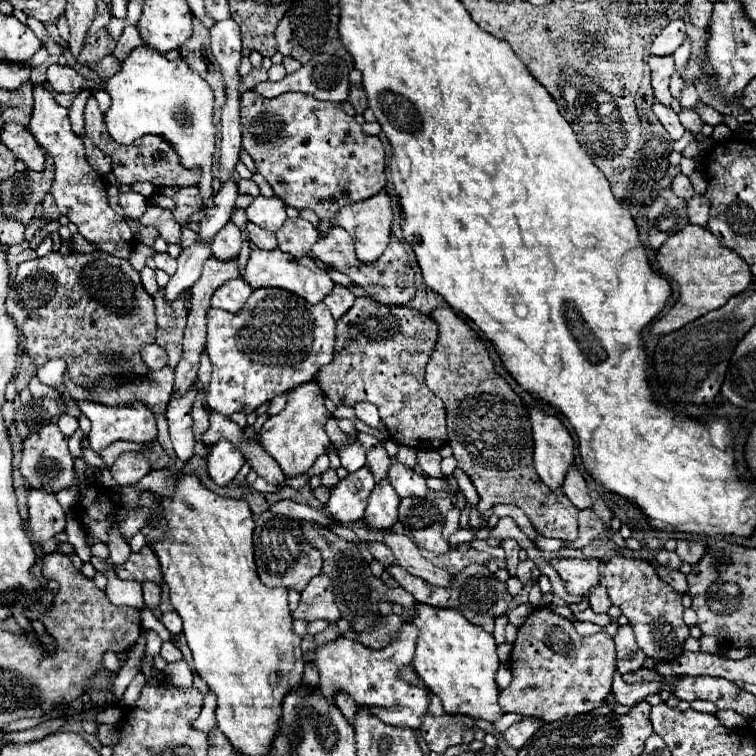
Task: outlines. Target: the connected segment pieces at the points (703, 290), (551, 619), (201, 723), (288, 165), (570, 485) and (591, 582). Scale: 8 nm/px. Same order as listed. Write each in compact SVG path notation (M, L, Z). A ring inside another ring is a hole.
M689 224L679 234L667 238L667 242L657 252L657 264L661 272L667 274L667 278L679 284L681 296L677 298L675 306L653 324L653 334L669 334L673 330L679 330L695 318L721 308L731 296L743 292L753 282L749 270L751 266L741 260L735 250L729 250L729 246L721 246L721 242L717 242L717 238L713 238L713 234L709 234L705 226L701 228Z
M537 608L529 614L525 624L517 632L509 668L513 672L513 682L499 696L501 708L521 716L537 716L543 722L553 722L563 716L587 714L605 702L605 696L611 692L611 680L615 672L615 644L607 632L583 638L567 618L553 614L549 608Z
M207 690L205 696L203 696L203 710L199 714L199 718L195 720L195 728L203 730L203 732L209 732L211 728L215 728L215 694L213 690Z
M247 90L241 96L241 130L243 148L255 160L259 174L289 206L313 210L319 218L333 218L345 204L365 200L385 188L381 140L365 134L337 102L321 102L301 92L263 98Z
M575 466L569 468L569 472L567 472L567 478L565 478L565 482L563 482L563 492L567 494L567 498L569 498L579 510L583 510L583 508L593 508L591 496L589 496L587 486L585 486L585 480L583 480L581 472L579 472Z
M561 558L551 560L551 566L559 572L561 580L565 582L565 588L569 594L583 596L587 590L599 584L599 558L591 560L579 560L579 558Z

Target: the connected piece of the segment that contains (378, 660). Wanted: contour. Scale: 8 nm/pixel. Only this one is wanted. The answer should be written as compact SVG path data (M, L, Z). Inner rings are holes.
M403 622L401 630L391 640L391 644L387 644L381 650L371 650L361 642L349 638L337 638L303 654L303 662L311 662L317 668L319 690L329 702L333 702L341 690L349 694L359 708L365 708L373 716L379 716L381 722L397 728L417 730L423 724L423 716L427 714L429 690L425 686L409 684L399 678L399 670L411 666L417 638L417 626L413 626L411 622Z

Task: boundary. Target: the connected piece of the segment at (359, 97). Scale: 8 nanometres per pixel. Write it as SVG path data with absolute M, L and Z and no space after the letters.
M351 68L351 92L349 92L349 102L353 104L357 114L363 114L367 110L367 94L361 86L361 72L357 68Z

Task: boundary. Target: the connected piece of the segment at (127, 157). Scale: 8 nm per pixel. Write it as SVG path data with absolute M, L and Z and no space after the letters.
M95 134L95 144L99 150L103 150L111 160L113 160L113 168L111 172L115 174L119 184L127 184L131 186L137 180L145 180L151 182L153 186L173 186L173 188L181 188L181 186L197 186L199 182L199 172L197 170L187 170L179 164L179 158L175 154L175 150L159 136L143 136L137 142L133 142L133 146L123 146L113 142L113 138L109 138L109 134Z

